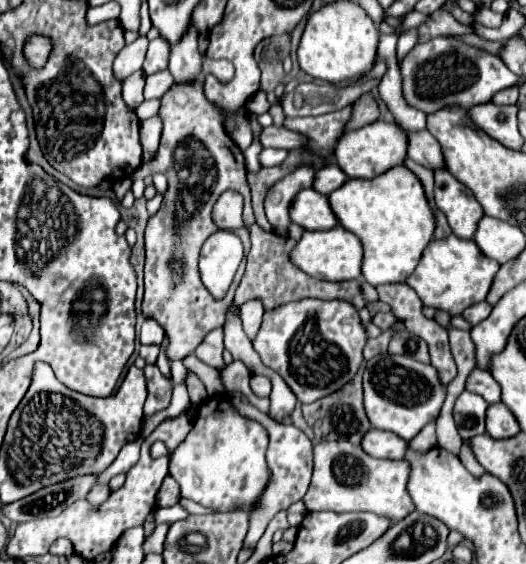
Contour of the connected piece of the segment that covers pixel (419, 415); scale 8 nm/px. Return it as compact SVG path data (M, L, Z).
M377 356L371 358L363 372L365 410L373 428L391 430L397 436L411 440L429 422L437 420L445 402L445 384L431 364L421 364L409 356Z

